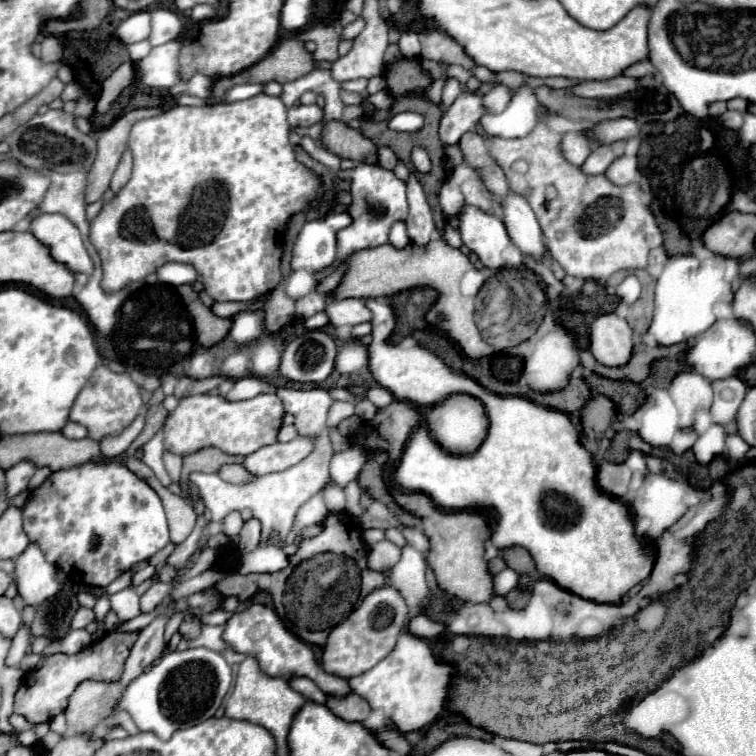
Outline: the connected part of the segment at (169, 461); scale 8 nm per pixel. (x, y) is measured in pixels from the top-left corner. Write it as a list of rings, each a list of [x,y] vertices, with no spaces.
[[[165,451],[163,461],[165,461],[165,467],[167,467],[169,475],[171,475],[173,481],[179,485],[179,475],[181,475],[181,457],[175,457],[173,453],[167,453],[167,451]]]

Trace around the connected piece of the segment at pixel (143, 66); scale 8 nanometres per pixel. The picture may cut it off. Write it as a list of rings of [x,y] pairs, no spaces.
[[[169,41],[165,45],[157,45],[151,53],[137,63],[143,73],[147,87],[169,89],[181,81],[179,77],[179,45],[181,41]]]

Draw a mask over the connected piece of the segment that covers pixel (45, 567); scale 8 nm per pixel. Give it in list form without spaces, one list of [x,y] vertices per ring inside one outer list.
[[[29,545],[15,559],[15,581],[25,605],[31,607],[43,605],[65,589],[65,583],[57,579],[55,565],[45,561],[43,551],[37,545]]]

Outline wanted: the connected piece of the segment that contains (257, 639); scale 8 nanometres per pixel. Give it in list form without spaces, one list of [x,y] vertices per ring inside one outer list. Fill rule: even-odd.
[[[251,603],[249,609],[245,609],[243,613],[235,613],[227,623],[225,623],[225,633],[223,639],[231,645],[231,649],[239,651],[239,653],[247,653],[247,655],[255,655],[261,669],[267,675],[279,675],[279,677],[309,677],[325,695],[333,695],[333,697],[345,697],[351,693],[351,687],[347,683],[347,679],[335,677],[331,673],[325,673],[315,657],[313,651],[307,643],[299,641],[293,633],[287,633],[285,625],[279,621],[279,617],[275,615],[273,609],[259,605],[259,603]]]

